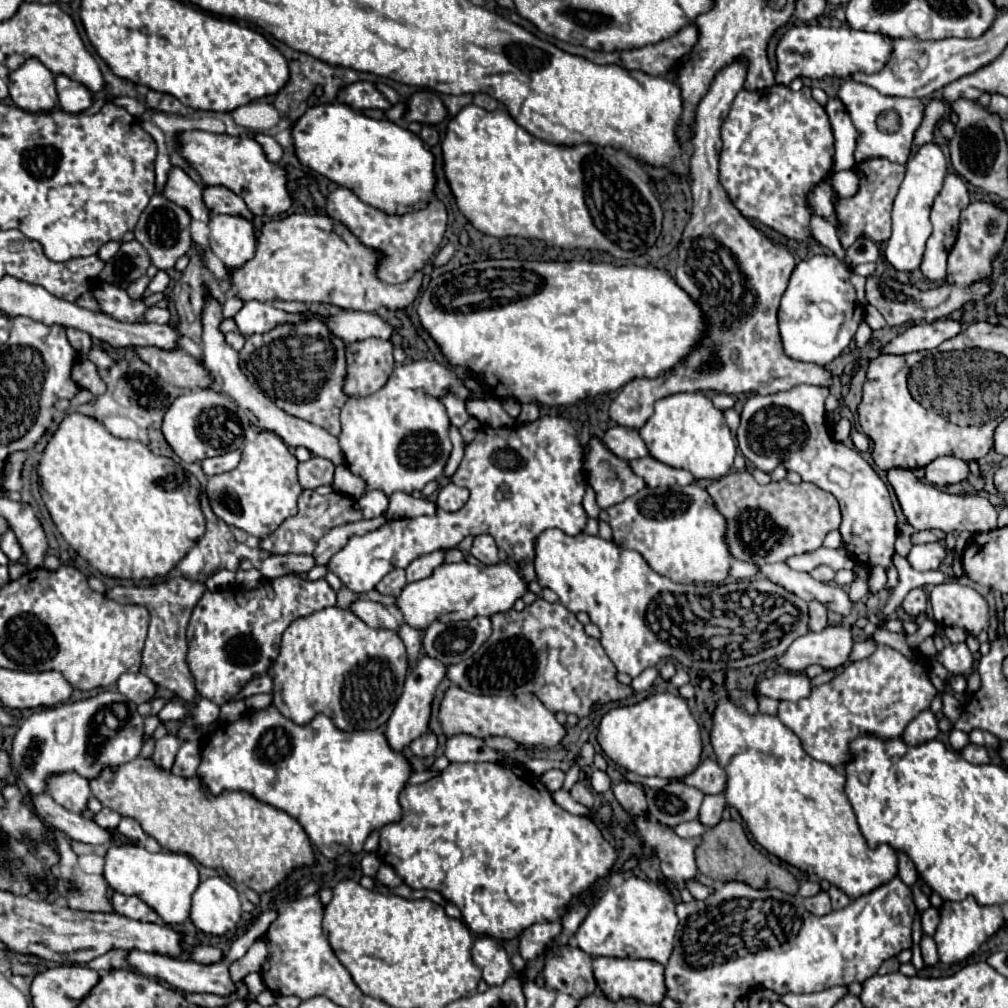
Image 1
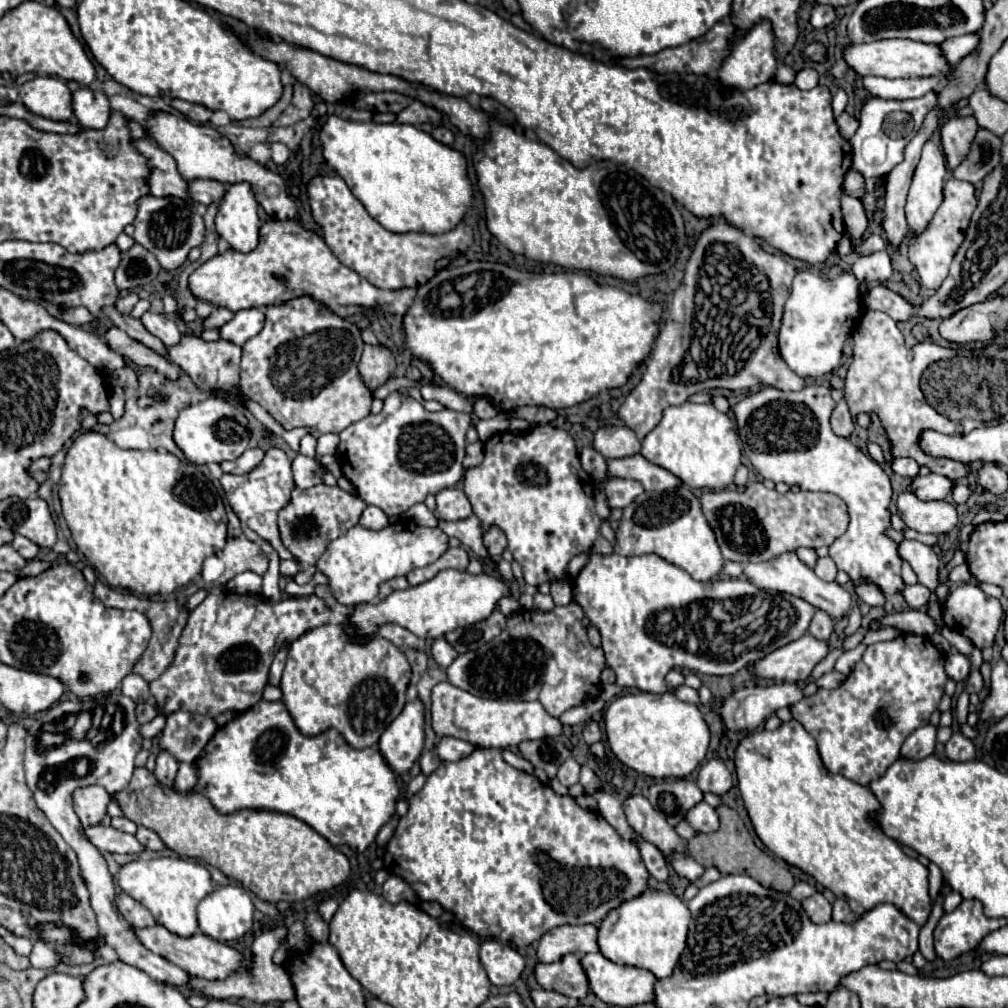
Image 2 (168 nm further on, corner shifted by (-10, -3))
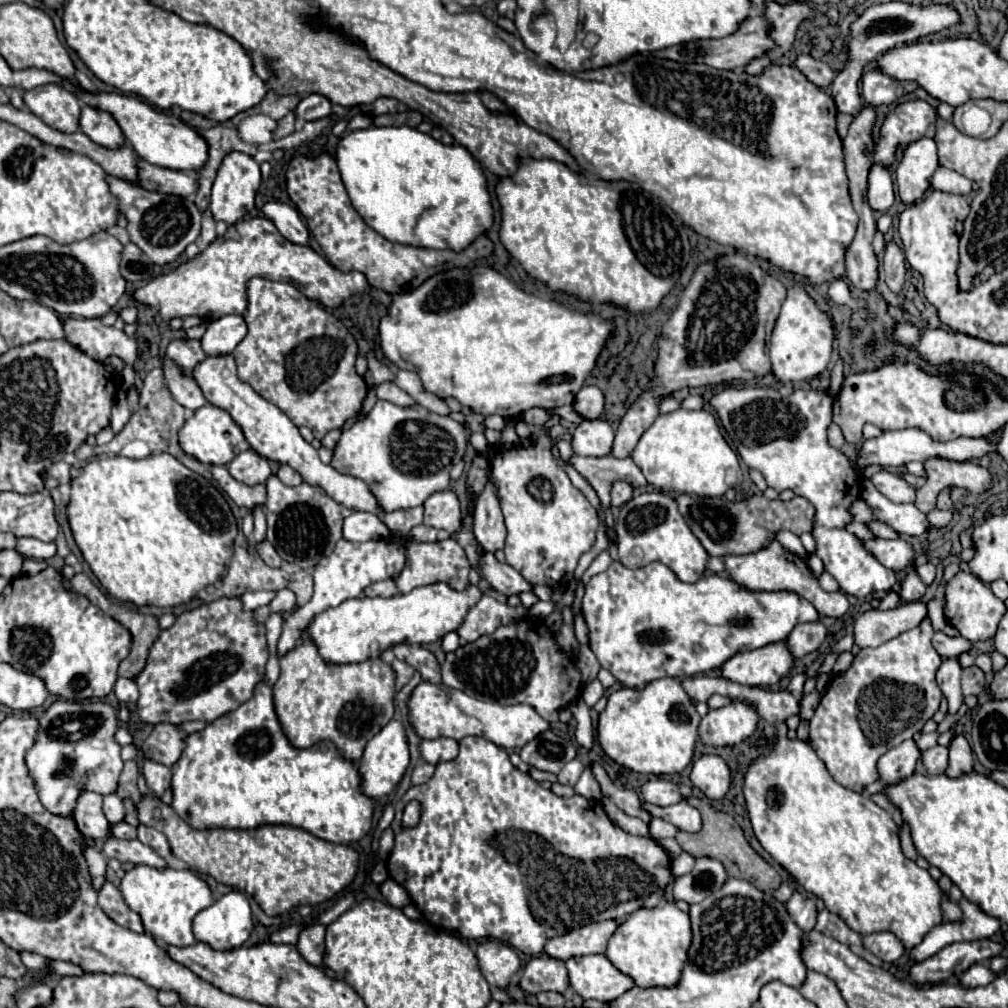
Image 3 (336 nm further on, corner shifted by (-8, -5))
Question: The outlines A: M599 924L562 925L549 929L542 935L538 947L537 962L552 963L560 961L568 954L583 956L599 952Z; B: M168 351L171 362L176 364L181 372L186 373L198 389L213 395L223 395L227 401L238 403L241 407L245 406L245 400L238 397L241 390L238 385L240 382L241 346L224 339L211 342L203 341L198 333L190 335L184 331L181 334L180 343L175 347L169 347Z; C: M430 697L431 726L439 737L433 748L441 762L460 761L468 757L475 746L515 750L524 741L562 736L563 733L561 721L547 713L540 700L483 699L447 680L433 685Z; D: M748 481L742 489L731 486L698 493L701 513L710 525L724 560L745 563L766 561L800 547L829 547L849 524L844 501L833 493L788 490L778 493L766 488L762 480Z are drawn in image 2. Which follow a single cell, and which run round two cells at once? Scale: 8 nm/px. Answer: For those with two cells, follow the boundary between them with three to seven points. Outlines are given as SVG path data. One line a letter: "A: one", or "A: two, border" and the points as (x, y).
A: one
B: one
C: two, border (439, 738), (445, 735), (456, 736), (475, 745)
D: one

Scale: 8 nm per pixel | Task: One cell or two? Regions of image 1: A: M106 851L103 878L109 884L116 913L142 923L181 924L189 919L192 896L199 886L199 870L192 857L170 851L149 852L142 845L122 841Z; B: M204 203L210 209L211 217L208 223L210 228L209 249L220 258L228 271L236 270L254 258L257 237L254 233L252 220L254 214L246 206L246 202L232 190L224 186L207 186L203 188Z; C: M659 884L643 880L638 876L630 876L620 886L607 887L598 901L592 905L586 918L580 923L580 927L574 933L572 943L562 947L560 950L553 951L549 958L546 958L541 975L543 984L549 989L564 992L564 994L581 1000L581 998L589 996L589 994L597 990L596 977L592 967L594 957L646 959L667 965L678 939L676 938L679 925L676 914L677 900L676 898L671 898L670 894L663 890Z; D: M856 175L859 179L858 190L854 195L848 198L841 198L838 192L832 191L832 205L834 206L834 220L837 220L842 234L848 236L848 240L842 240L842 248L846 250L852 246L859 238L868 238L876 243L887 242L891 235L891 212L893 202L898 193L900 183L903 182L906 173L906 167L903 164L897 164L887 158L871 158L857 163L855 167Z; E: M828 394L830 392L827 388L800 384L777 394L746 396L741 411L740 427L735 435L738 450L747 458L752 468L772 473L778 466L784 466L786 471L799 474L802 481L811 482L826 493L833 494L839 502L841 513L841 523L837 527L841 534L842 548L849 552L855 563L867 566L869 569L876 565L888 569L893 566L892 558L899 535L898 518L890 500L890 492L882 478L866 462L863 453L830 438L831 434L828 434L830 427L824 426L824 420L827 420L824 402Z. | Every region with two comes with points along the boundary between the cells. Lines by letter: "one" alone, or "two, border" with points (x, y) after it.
A: two, border (112, 892), (116, 890), (120, 893), (137, 895), (155, 911), (160, 921)
B: two, border (211, 215), (213, 213), (226, 213), (230, 216), (240, 216), (251, 221)
C: two, border (571, 943), (582, 949), (593, 957)
D: one
E: one

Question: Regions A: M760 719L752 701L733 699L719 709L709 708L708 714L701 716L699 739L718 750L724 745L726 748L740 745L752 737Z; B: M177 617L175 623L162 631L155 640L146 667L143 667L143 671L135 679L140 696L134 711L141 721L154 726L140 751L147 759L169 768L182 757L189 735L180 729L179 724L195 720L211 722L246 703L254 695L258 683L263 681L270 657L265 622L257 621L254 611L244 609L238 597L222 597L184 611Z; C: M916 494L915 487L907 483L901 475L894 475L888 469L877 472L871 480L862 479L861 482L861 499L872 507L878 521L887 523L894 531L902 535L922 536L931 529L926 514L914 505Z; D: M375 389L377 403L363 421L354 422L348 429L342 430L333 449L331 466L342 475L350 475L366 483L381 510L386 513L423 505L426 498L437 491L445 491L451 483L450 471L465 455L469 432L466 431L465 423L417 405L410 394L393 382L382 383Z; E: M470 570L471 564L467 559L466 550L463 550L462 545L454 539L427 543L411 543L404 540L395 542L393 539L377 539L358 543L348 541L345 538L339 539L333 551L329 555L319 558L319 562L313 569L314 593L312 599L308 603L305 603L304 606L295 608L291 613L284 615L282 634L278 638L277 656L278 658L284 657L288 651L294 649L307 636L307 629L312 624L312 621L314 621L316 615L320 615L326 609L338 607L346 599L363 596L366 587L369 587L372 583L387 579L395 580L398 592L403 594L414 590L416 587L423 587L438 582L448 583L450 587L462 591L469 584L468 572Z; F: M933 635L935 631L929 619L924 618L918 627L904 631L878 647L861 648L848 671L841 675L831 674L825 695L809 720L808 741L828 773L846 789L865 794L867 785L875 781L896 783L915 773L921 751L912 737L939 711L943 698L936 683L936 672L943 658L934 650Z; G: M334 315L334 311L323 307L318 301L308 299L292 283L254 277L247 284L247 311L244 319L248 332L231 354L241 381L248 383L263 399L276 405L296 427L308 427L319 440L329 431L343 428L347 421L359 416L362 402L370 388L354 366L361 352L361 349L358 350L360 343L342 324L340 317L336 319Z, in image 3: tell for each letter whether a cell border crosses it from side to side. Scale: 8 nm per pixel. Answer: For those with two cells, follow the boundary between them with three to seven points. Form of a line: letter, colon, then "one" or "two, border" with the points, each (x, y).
A: one
B: two, border (178, 725), (172, 722), (161, 721), (154, 726)
C: two, border (871, 480), (871, 483), (880, 492), (894, 502), (913, 504)
D: two, border (378, 400), (389, 400), (402, 406), (415, 404)
E: two, border (406, 541), (405, 565), (394, 579)
F: two, border (911, 738), (906, 738), (890, 748), (877, 761), (876, 768), (879, 779)
G: one

